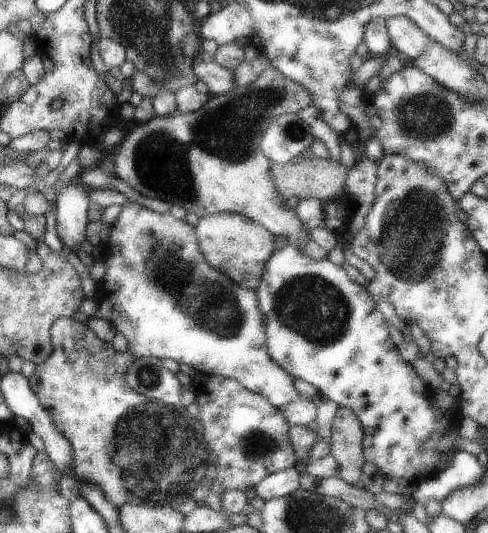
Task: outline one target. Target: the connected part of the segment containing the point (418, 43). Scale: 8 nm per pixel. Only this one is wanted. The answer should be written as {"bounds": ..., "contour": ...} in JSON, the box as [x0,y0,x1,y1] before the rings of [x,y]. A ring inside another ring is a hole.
{"bounds":[386,16,431,61],"contour":[[[394,16],[386,20],[391,43],[398,53],[406,55],[416,61],[424,55],[431,44],[431,37],[427,36],[411,19],[404,16]]]}

